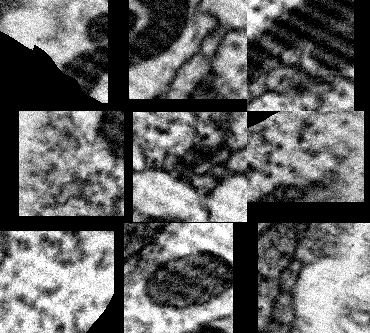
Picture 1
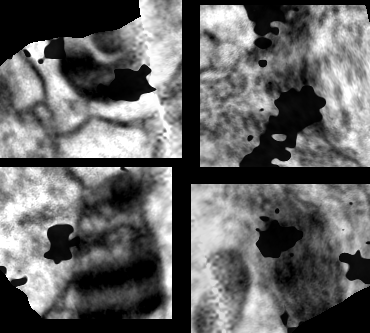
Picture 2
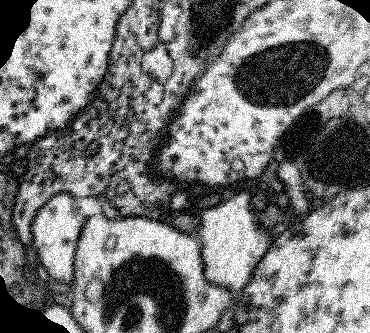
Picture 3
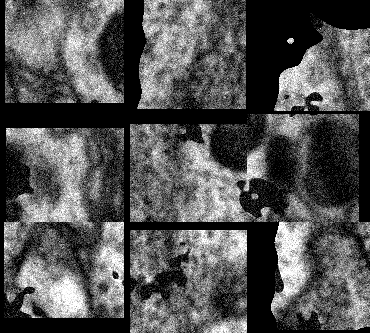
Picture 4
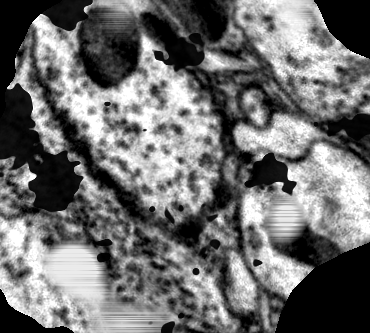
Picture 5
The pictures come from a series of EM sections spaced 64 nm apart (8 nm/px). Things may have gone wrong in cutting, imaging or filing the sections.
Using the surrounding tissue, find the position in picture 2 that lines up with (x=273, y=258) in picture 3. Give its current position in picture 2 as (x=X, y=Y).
(x=59, y=175)

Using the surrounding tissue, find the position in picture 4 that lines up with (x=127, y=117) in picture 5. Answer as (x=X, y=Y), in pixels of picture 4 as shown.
(x=212, y=190)

